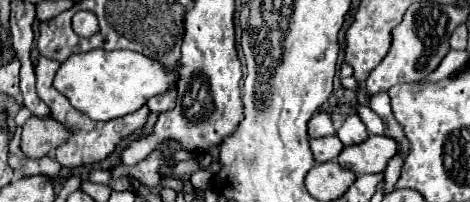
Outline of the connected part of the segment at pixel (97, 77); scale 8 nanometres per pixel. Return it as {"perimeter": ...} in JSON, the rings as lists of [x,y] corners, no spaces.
{"perimeter":[[[94,49],[88,53],[76,53],[68,57],[54,79],[54,87],[64,93],[70,103],[84,111],[94,121],[110,121],[116,117],[124,117],[136,109],[140,109],[150,97],[162,95],[164,91],[170,91],[172,85],[176,85],[180,79],[180,65],[176,67],[164,67],[162,63],[156,63],[154,59],[134,53],[134,51],[104,51]]]}

